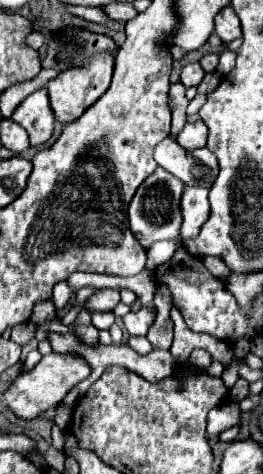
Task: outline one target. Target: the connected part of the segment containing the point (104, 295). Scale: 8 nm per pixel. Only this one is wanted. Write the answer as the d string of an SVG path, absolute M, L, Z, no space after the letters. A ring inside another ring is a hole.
M96 289L86 301L86 309L88 311L112 311L118 303L120 303L120 293L116 289Z

